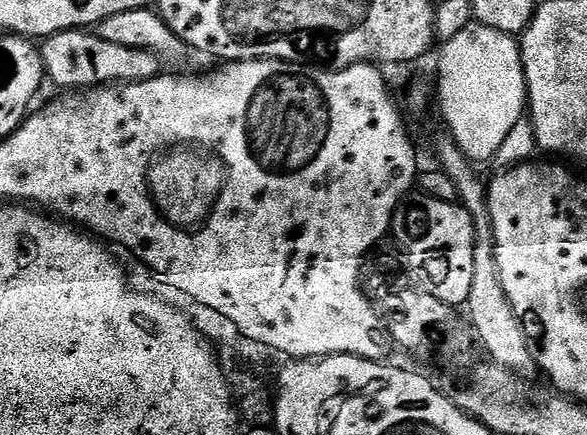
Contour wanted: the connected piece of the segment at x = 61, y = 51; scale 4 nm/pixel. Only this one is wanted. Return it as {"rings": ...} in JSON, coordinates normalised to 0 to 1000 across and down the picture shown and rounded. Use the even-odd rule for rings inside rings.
{"rings":[[[147,67],[95,76],[70,101],[68,115],[83,189],[106,200],[99,205],[152,205],[184,191],[237,191],[266,177],[278,161],[278,138],[264,120],[247,117],[244,108],[198,103]]]}

